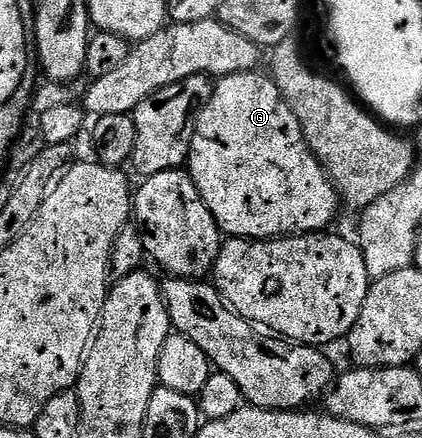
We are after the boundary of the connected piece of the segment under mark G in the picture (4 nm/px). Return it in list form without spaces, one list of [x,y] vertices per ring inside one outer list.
[[[257,71],[237,72],[227,76],[219,76],[213,81],[214,89],[210,92],[210,97],[206,100],[206,105],[199,107],[192,116],[192,131],[190,136],[190,157],[187,158],[186,164],[190,167],[188,179],[194,185],[194,191],[198,194],[198,199],[202,201],[206,211],[209,212],[211,221],[218,224],[226,231],[225,235],[230,238],[241,238],[243,240],[268,240],[271,238],[281,238],[295,234],[309,234],[311,232],[320,232],[329,229],[330,219],[334,216],[334,211],[340,204],[340,196],[336,191],[325,168],[319,164],[313,152],[310,152],[308,146],[302,139],[301,130],[298,128],[298,122],[289,108],[282,100],[276,85],[270,78],[265,75],[258,76]]]

